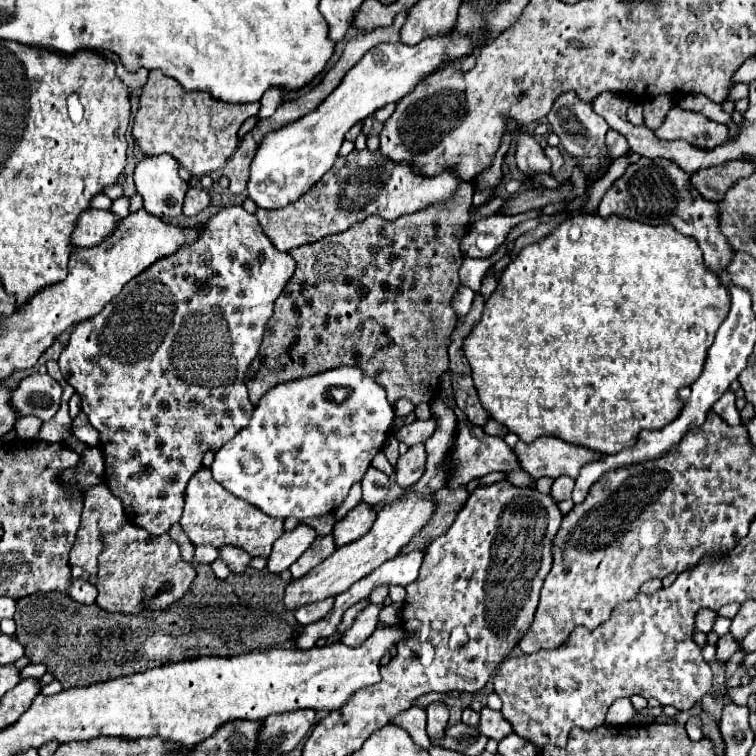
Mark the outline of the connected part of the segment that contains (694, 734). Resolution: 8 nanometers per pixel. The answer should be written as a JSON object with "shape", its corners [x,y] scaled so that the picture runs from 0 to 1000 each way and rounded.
{"shape":[[[923,946],[910,951],[910,956],[907,956],[907,967],[910,967],[910,975],[915,975],[918,980],[929,975],[929,954],[926,954]]]}

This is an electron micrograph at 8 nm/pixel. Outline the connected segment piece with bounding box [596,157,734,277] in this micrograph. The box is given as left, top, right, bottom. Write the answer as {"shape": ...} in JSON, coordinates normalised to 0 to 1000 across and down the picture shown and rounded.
{"shape":[[[847,208],[847,213],[831,218],[828,229],[812,239],[812,245],[796,261],[788,282],[794,287],[804,287],[810,282],[820,282],[828,290],[844,290],[854,298],[889,298],[899,308],[913,311],[923,319],[923,327],[931,335],[931,348],[937,358],[955,366],[968,345],[971,329],[963,316],[952,306],[950,290],[950,269],[931,263],[913,239],[913,231],[894,221],[886,210],[857,210]]]}

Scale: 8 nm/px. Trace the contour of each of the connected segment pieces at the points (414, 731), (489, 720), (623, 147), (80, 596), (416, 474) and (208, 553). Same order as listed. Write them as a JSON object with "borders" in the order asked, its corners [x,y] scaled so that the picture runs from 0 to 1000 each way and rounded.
{"borders":[[[[542,935],[542,940],[524,946],[516,956],[529,959],[532,964],[537,964],[553,988],[569,993],[571,983],[569,983],[569,975],[563,970],[563,940],[561,938]]],[[[640,935],[635,940],[635,946],[638,946],[638,951],[635,951],[632,964],[638,972],[661,980],[677,970],[677,956],[672,956],[672,951],[667,951],[664,940],[651,940],[651,938]]],[[[810,171],[802,176],[802,194],[804,194],[804,205],[807,205],[810,210],[817,210],[817,208],[823,208],[825,202],[831,202],[831,189],[828,189],[828,184],[825,184],[820,176],[810,173]]],[[[101,766],[95,771],[93,790],[98,790],[101,795],[106,795],[111,800],[122,800],[122,798],[127,798],[127,787],[130,787],[130,782],[127,782],[127,776],[122,771],[114,771],[108,766]]],[[[561,589],[542,591],[534,602],[529,602],[529,607],[524,612],[524,639],[532,647],[548,642],[550,634],[556,634],[561,626],[561,610],[563,610]]],[[[259,724],[257,726],[257,742],[259,745],[280,745],[283,739],[288,739],[288,726],[286,724]]]]}

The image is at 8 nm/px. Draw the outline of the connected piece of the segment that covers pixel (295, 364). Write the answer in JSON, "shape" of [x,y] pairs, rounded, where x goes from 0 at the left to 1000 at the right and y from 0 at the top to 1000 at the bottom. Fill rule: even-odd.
{"shape":[[[614,242],[590,269],[563,274],[561,279],[545,284],[532,284],[524,292],[489,284],[487,290],[466,298],[460,306],[386,329],[384,337],[392,343],[389,366],[378,374],[362,401],[362,417],[352,430],[344,467],[325,496],[331,530],[339,536],[349,517],[365,507],[463,483],[479,488],[481,496],[505,509],[516,536],[526,528],[540,528],[548,536],[558,530],[569,533],[577,525],[582,496],[593,488],[590,462],[603,427],[595,398],[601,385],[608,380],[608,316],[622,300],[624,261],[624,242]],[[571,419],[577,419],[577,433],[569,427]]]}

